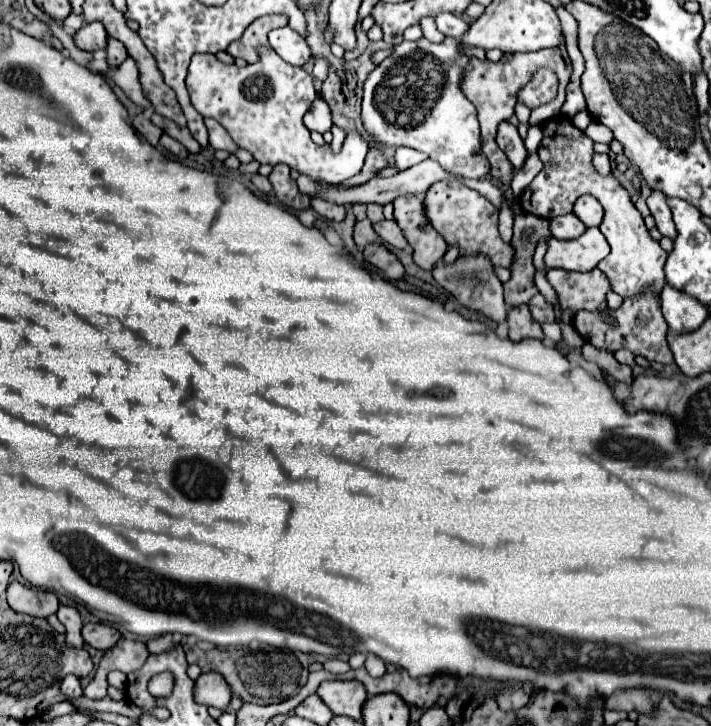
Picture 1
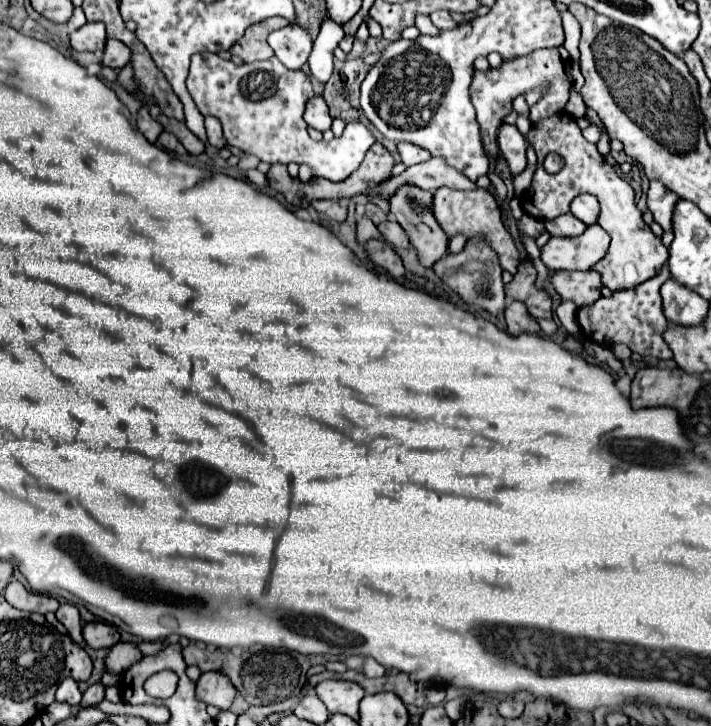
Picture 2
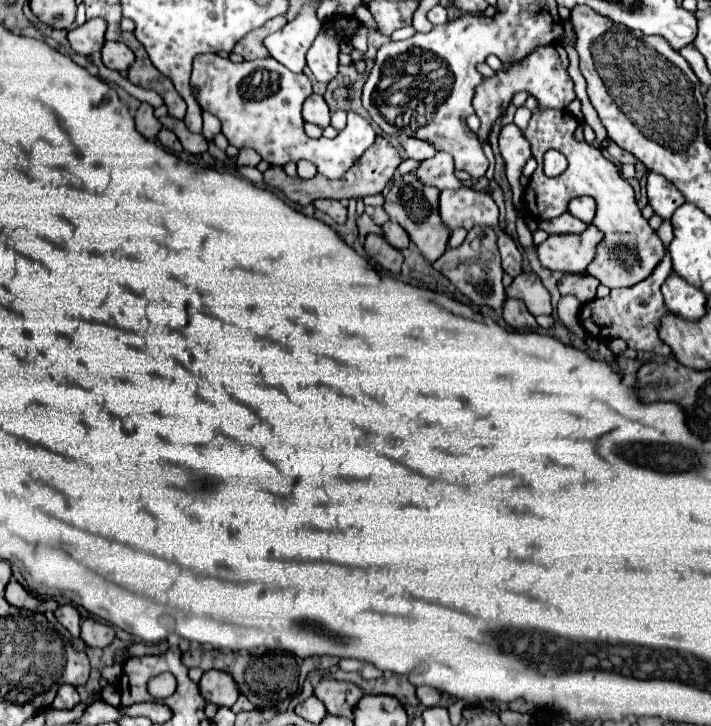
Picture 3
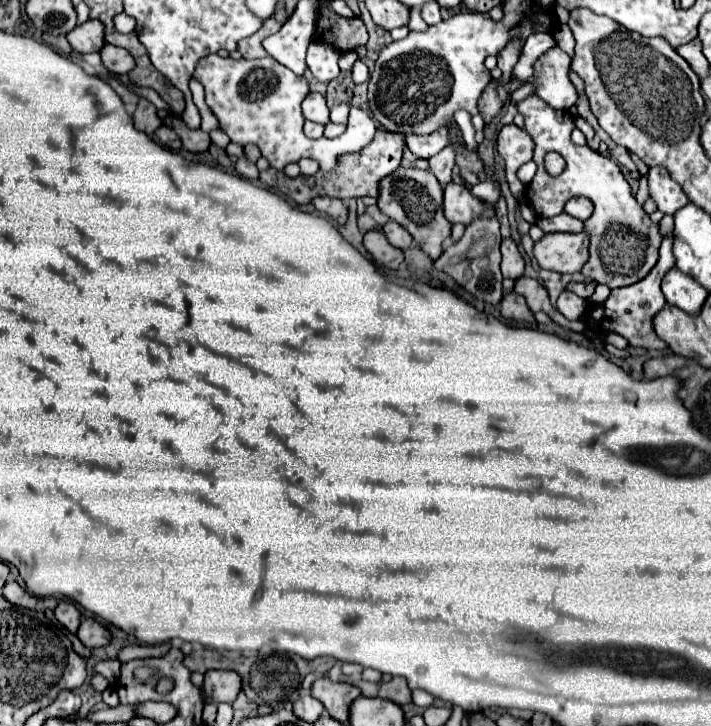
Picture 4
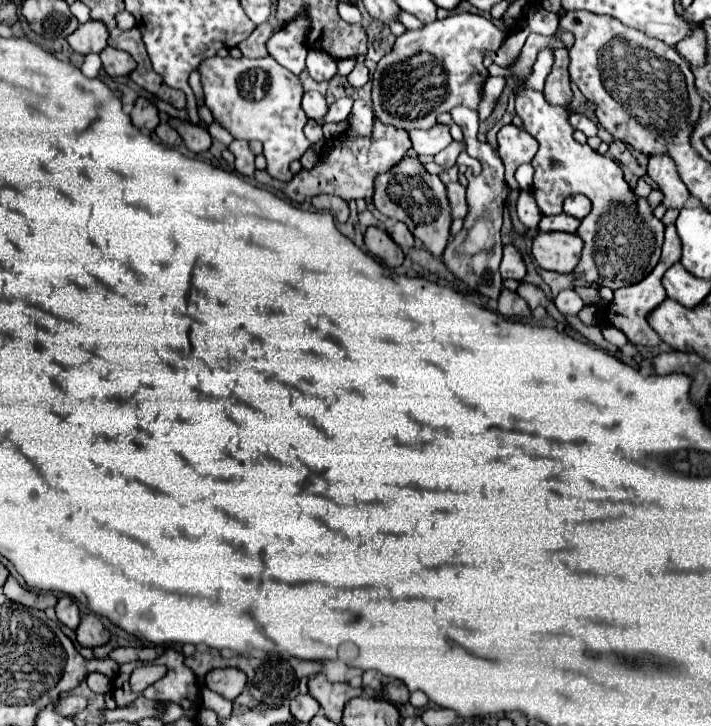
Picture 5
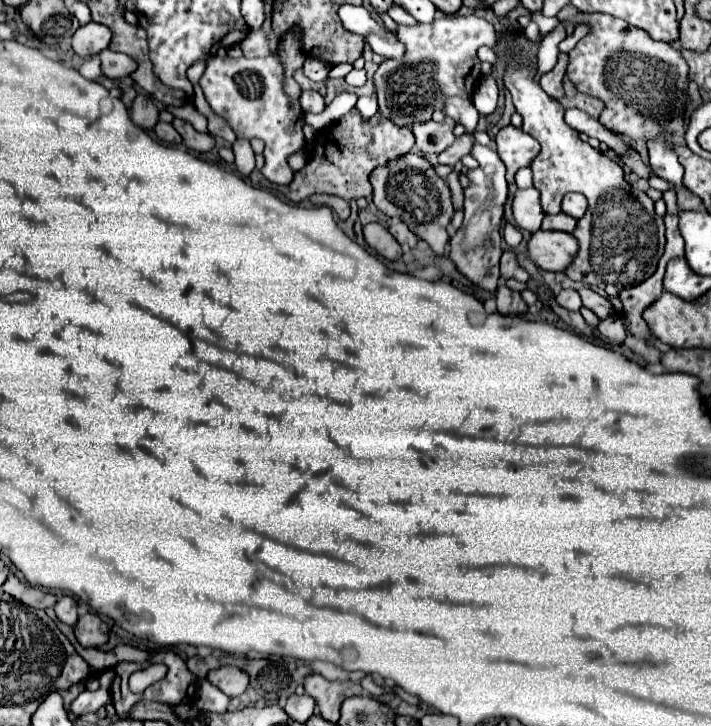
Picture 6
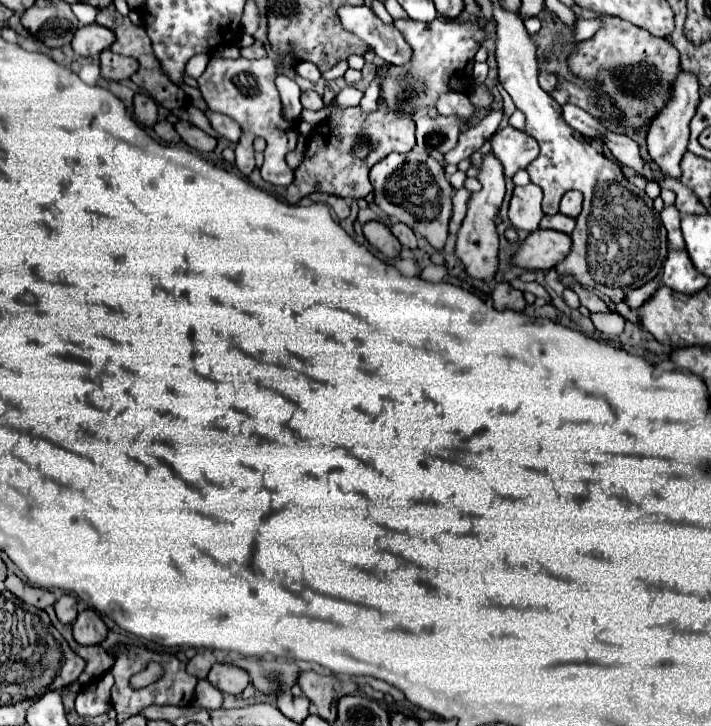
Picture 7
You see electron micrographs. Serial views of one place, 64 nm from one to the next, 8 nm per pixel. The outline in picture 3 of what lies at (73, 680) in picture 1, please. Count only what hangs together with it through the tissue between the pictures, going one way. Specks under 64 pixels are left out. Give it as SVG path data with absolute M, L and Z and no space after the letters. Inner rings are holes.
M62 684L56 698L54 698L54 708L74 708L80 702L80 696L72 684Z

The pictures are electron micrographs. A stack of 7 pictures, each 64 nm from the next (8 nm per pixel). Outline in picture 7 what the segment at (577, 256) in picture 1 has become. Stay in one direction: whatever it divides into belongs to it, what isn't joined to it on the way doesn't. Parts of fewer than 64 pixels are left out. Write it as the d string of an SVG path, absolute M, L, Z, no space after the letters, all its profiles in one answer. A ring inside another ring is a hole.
M536 230L520 244L514 264L548 272L568 256L570 248L572 238L568 234L560 234L558 230Z

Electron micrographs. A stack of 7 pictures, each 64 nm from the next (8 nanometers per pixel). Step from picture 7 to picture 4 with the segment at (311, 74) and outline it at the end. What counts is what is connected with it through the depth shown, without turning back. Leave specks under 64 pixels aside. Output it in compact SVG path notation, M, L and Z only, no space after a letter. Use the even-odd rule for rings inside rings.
M312 42L308 46L306 64L314 74L314 78L318 78L320 82L330 82L340 74L338 58L340 58L340 52L336 52L336 48L324 42Z

